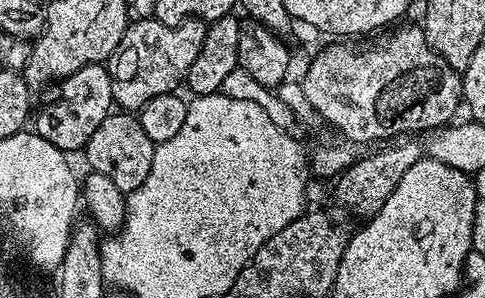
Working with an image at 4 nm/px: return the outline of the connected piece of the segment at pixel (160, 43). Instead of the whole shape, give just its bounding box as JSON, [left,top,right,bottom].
[108,17,206,113]

